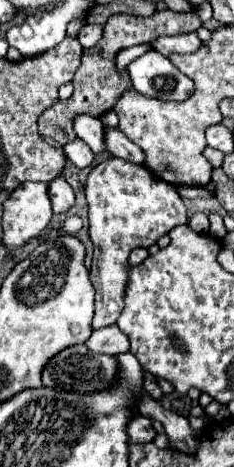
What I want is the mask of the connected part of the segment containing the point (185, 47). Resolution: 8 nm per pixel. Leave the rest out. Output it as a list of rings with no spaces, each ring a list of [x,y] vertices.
[[[186,33],[178,37],[160,37],[152,43],[152,47],[162,53],[164,57],[174,54],[190,54],[197,51],[202,42],[198,38],[198,33]]]

